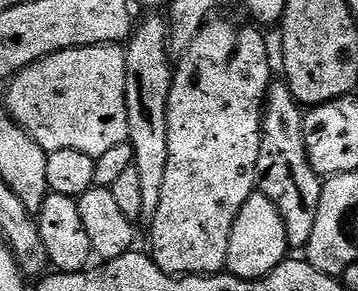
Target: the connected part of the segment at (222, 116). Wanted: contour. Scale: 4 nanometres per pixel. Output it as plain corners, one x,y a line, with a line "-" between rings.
211,19
204,24
203,30
189,43
189,47
177,59
171,78
171,90
167,100
167,126
169,127
169,163
165,163
165,184
161,187
161,203
157,203
154,219
149,222
151,229
151,249
149,255
161,267
161,271
172,275
219,275
224,272
229,251
229,235
241,207
245,207
245,199
256,192
257,178
255,168
259,162
261,151
261,135
263,134
263,102
267,100
267,91
273,84
271,78
271,53
267,50
267,41
258,33
260,30
242,29
231,21
215,21

